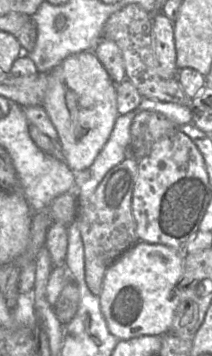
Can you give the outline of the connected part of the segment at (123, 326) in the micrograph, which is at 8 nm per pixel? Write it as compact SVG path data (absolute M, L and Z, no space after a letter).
M137 241L108 267L99 296L100 308L115 337L129 340L170 331L179 303L184 257L168 246Z

